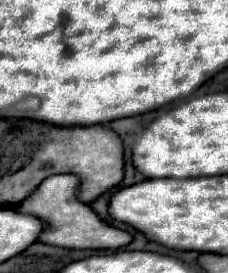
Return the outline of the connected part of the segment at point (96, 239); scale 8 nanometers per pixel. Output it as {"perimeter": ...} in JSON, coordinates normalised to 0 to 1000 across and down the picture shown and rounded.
{"perimeter":[[[254,637],[202,652],[132,725],[114,725],[79,769],[105,784],[167,791],[211,813],[211,842],[175,857],[175,886],[228,901],[289,901],[289,908],[535,908],[579,886],[579,864],[553,842],[465,821],[386,747],[342,733],[342,681],[351,652],[325,637]]]}

